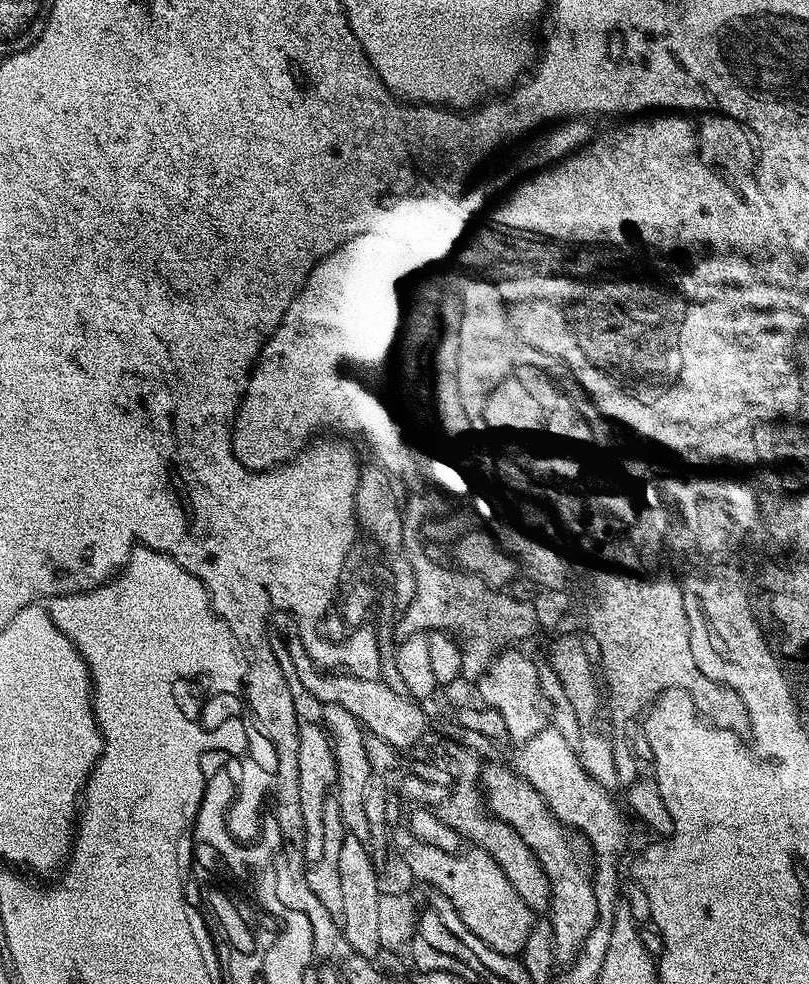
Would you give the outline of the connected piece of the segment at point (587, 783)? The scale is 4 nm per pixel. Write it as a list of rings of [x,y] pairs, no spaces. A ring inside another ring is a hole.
[[[554,726],[549,732],[529,736],[521,744],[524,745],[521,746],[520,753],[516,756],[514,771],[519,776],[523,776],[526,782],[530,782],[530,786],[534,786],[534,790],[538,790],[538,794],[542,794],[542,798],[548,804],[548,807],[552,809],[561,825],[569,826],[568,824],[573,824],[582,835],[588,836],[589,841],[602,840],[610,842],[611,848],[617,854],[623,853],[623,848],[628,844],[628,824],[624,821],[619,806],[612,801],[613,793],[604,789],[586,771],[581,760],[581,753],[576,748],[575,750],[572,749],[571,742],[560,733],[560,728]]]

